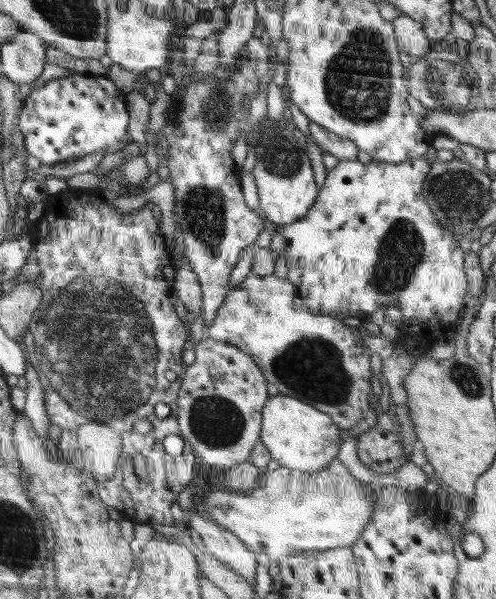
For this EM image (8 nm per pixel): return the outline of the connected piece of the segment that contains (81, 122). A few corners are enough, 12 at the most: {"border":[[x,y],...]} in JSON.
{"border":[[74,72],[32,90],[16,121],[45,165],[127,141],[125,95]]}

